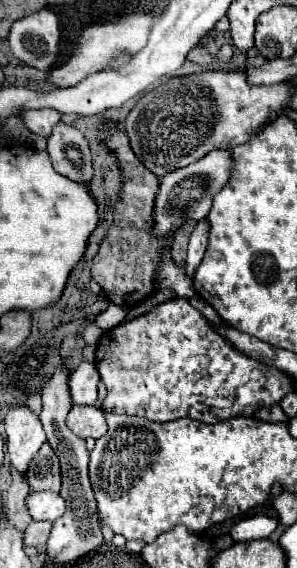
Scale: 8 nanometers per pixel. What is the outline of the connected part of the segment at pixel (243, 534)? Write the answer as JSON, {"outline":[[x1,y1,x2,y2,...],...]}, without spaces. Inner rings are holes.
{"outline":[[254,514,248,518,242,518,234,524,230,530,230,536,234,542,248,542,256,538,268,538,278,526,278,520,266,514]]}

